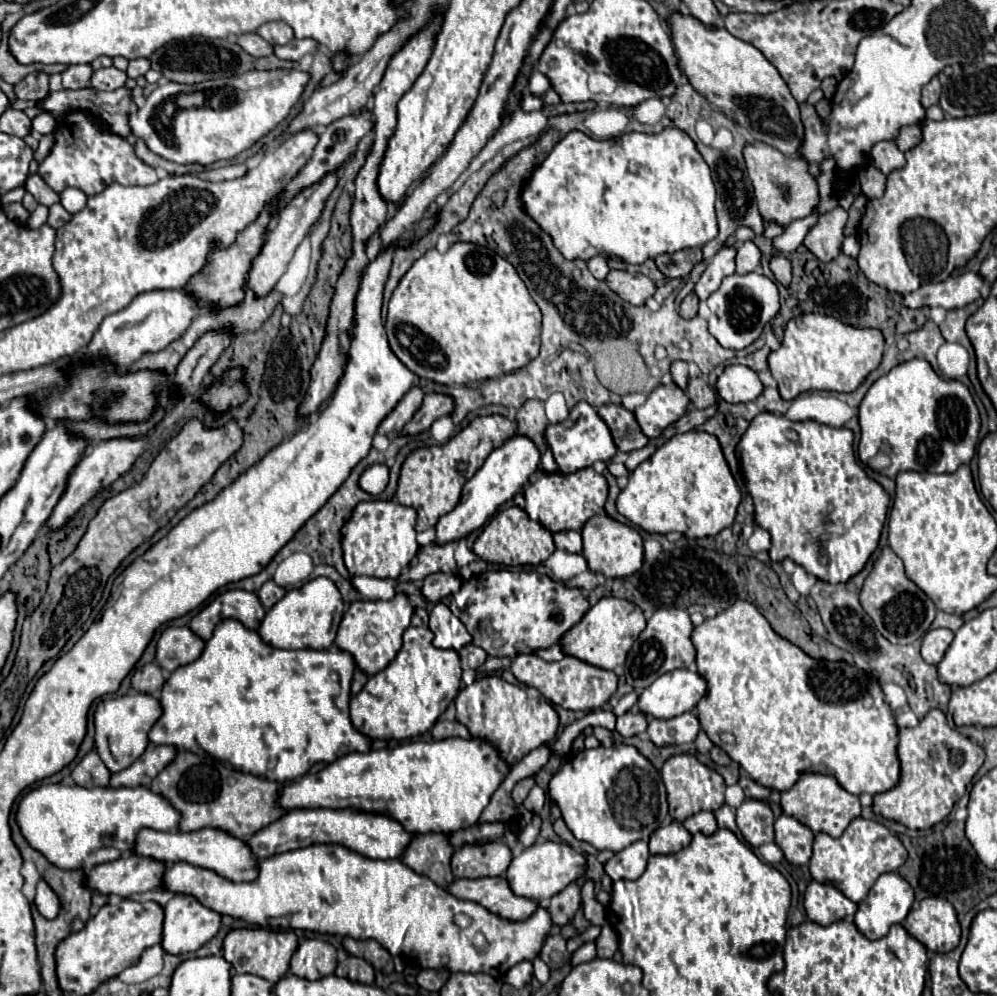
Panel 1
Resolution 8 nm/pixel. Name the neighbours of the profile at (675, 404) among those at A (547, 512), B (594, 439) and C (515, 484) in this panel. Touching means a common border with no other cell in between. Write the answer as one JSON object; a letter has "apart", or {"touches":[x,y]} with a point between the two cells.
{"A":"apart","B":"apart","C":"apart"}

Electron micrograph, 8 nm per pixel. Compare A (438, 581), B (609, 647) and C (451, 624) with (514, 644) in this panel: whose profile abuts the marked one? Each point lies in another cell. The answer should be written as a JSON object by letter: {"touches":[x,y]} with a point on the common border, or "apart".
{"A":{"touches":[459,588]},"B":{"touches":[572,626]},"C":{"touches":[462,623]}}

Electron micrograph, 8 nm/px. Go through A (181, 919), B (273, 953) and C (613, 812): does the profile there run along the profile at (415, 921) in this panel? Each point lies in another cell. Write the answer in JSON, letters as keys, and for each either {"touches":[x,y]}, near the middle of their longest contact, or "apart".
{"A":{"touches":[200,903]},"B":{"touches":[278,930]},"C":"apart"}

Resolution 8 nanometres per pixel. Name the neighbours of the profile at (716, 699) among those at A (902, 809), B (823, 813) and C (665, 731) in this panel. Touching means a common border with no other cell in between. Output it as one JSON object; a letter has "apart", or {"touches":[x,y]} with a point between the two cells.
{"A":{"touches":[898,765]},"B":{"touches":[820,773]},"C":{"touches":[698,719]}}

